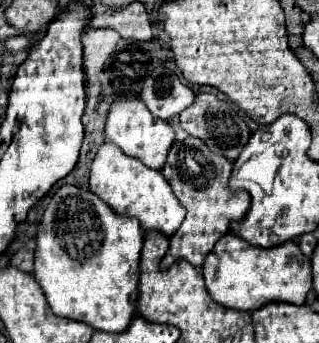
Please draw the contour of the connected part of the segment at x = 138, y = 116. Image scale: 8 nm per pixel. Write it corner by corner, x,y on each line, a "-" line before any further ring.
119,99
111,105
111,111
107,113
105,123
105,139
115,143
123,153
137,157
143,165
151,169
161,169
165,163
165,157
175,141
175,133
171,125
163,119
155,119
151,111
147,111
145,103
139,99

